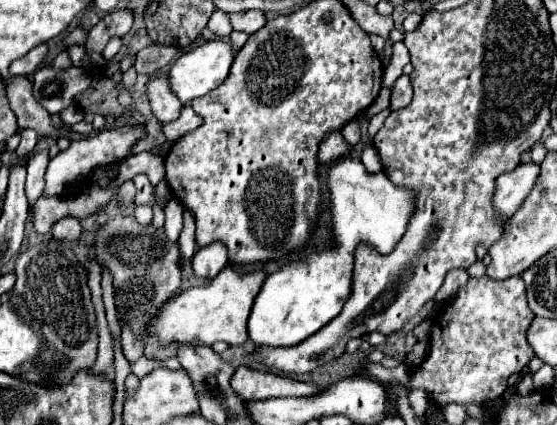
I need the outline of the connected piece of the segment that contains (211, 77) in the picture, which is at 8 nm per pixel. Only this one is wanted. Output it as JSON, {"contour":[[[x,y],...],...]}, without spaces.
{"contour":[[[209,40],[209,42],[205,42],[205,44],[197,46],[197,48],[187,50],[185,54],[181,54],[173,62],[173,66],[169,70],[171,90],[177,94],[181,104],[189,104],[193,98],[205,96],[207,92],[211,92],[217,86],[221,86],[221,82],[225,82],[225,78],[227,78],[227,74],[231,70],[233,58],[235,58],[233,46],[223,42],[223,40]]]}

